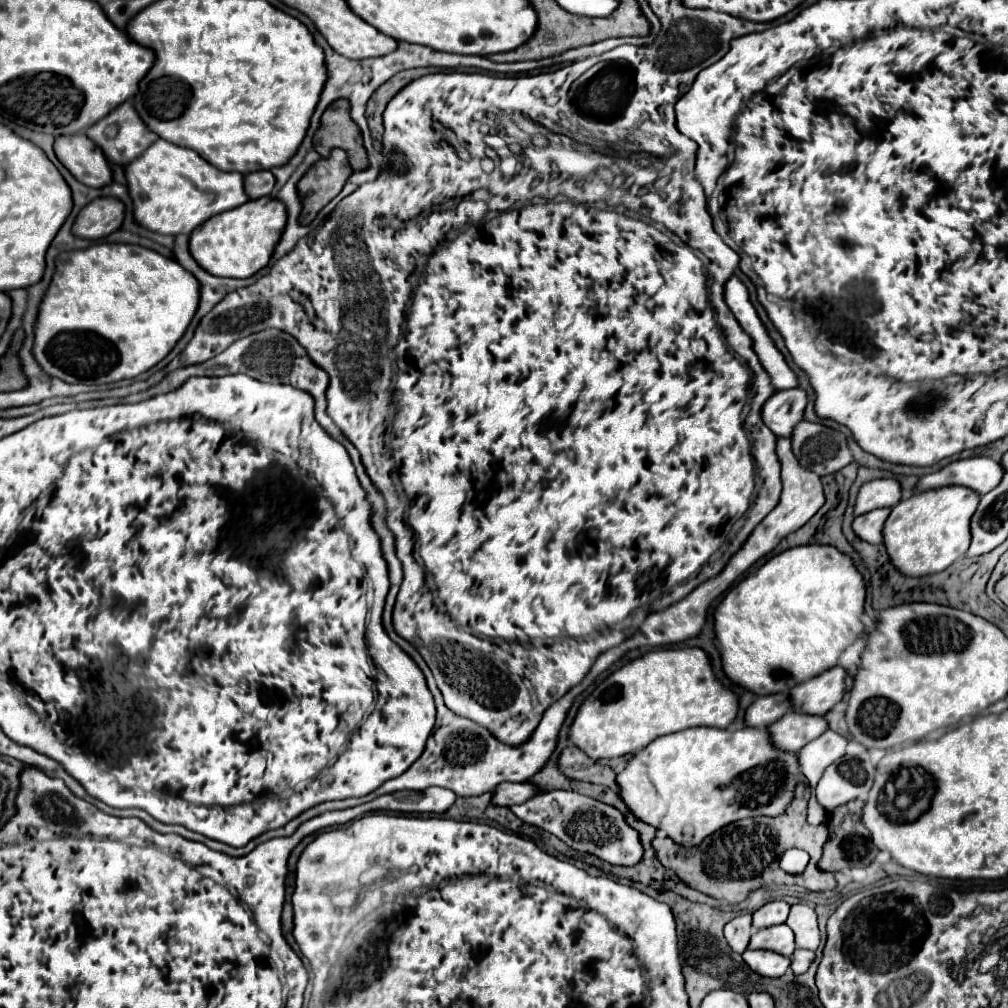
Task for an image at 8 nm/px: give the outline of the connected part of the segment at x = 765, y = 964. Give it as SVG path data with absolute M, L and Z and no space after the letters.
M745 950L743 960L749 964L749 968L765 978L779 978L787 972L791 958L771 952L771 950Z

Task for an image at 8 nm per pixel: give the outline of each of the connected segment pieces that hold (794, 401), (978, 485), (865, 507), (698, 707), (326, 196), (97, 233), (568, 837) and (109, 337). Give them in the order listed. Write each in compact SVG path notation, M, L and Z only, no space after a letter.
M801 388L781 390L763 406L765 426L779 438L791 438L795 424L803 420L807 406L807 392Z
M977 456L977 458L965 458L965 460L955 460L943 466L939 472L927 474L919 480L917 488L919 490L931 490L931 488L941 488L941 486L967 486L979 492L981 496L991 492L1001 480L1003 480L1003 466L989 458L989 456Z
M877 478L861 486L857 504L855 504L855 514L865 514L875 508L891 508L901 500L901 484L895 478Z
M701 648L653 650L615 670L583 702L571 724L571 742L593 760L635 754L659 736L693 726L727 728L739 714L739 696L723 686Z
M339 148L333 150L327 160L321 158L315 166L325 166L327 174L325 176L305 176L303 190L299 182L299 192L303 196L303 216L301 216L303 226L309 226L315 220L319 210L341 192L347 178L353 174L347 154Z
M105 196L95 198L79 212L73 224L73 234L87 240L99 240L119 230L123 220L125 220L125 206L121 200Z
M553 790L541 793L519 806L511 806L511 812L523 822L555 834L567 846L579 852L593 854L609 864L635 866L643 858L639 832L627 824L625 816L617 808L601 800L577 794L572 790Z
M95 244L89 246L85 250L73 250L73 252L61 252L57 256L55 262L57 270L53 274L53 280L47 288L47 296L43 298L43 304L39 306L39 320L35 326L35 358L39 360L41 368L49 374L55 376L63 382L81 382L81 384L109 384L109 382L119 382L119 380L129 380L135 378L143 372L147 372L149 368L153 368L155 364L159 364L173 348L175 344L185 336L197 308L199 308L199 292L201 292L201 284L199 280L195 280L195 276L191 276L191 272L185 272L185 268L173 260L167 258L155 250L137 246L137 244Z

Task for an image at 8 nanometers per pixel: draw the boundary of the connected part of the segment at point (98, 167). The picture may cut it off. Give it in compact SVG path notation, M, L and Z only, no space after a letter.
M85 134L59 136L55 140L55 154L79 182L91 188L103 188L113 182L113 172L103 150Z

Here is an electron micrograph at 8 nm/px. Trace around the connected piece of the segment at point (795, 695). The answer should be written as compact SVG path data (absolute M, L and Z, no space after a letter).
M835 666L791 690L793 708L805 714L827 714L845 696L847 670Z

